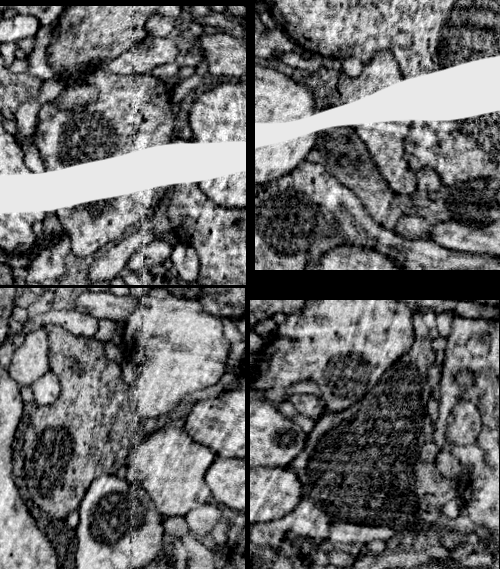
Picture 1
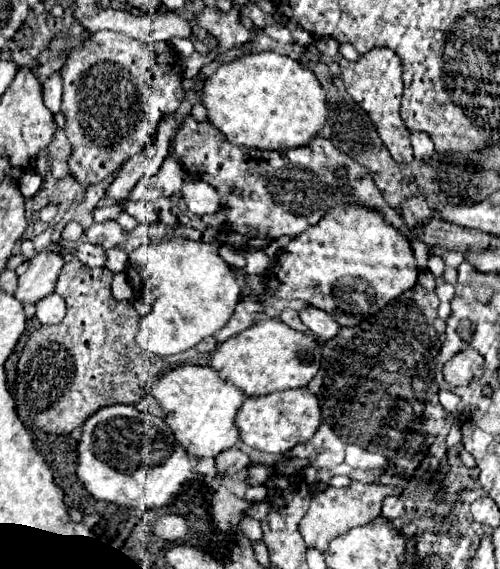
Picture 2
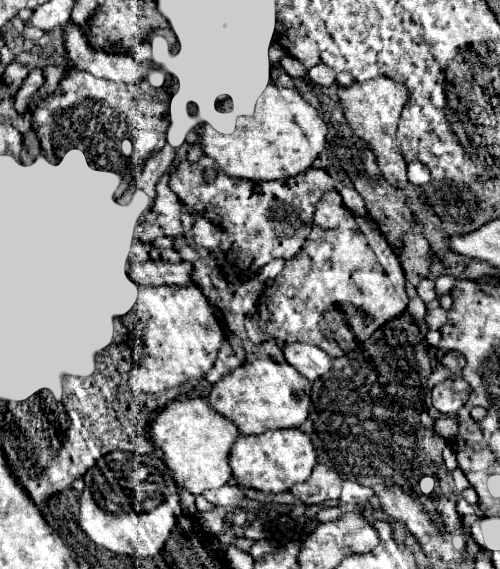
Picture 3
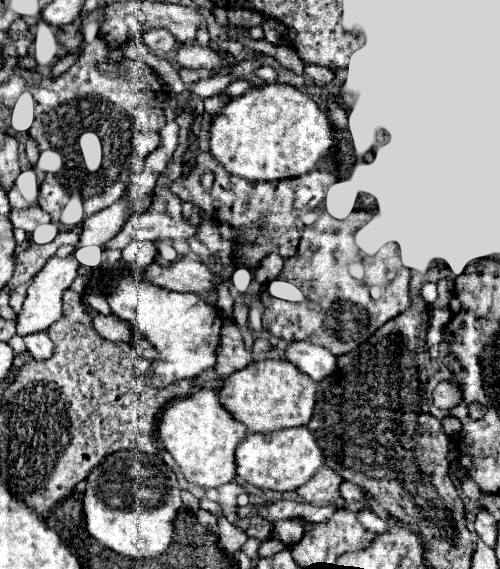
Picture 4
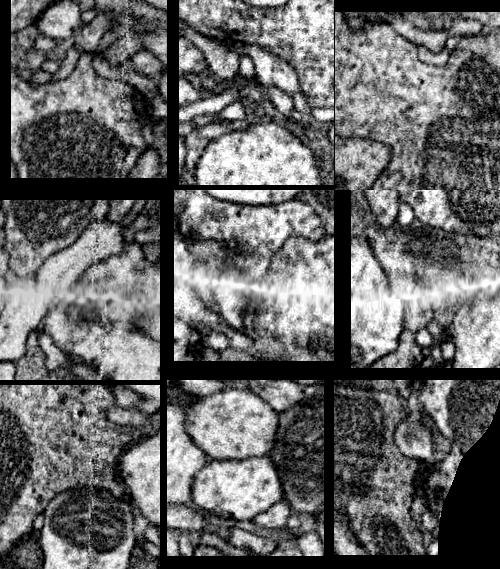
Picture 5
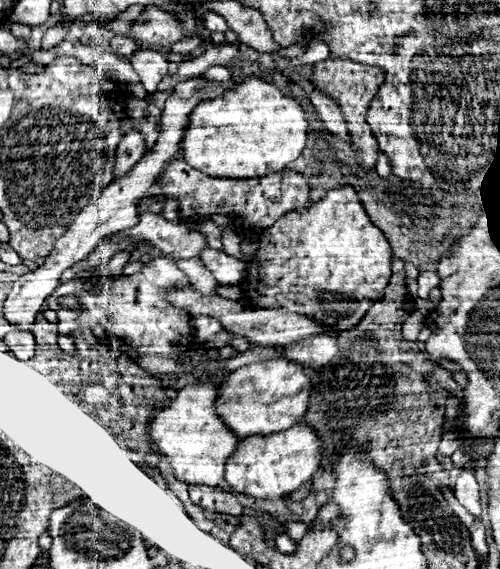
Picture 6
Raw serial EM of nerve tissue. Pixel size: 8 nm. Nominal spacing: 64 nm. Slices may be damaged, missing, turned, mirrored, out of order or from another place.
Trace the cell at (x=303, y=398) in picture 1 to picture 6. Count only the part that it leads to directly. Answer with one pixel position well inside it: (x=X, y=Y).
(x=321, y=350)

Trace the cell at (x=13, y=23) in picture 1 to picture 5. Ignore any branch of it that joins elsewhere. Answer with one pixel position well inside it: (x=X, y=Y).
(x=63, y=21)

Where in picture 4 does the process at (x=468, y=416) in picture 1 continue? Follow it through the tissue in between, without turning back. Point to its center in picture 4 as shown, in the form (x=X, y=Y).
(x=448, y=395)

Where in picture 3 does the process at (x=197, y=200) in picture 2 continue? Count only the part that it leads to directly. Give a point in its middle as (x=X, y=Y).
(x=206, y=235)

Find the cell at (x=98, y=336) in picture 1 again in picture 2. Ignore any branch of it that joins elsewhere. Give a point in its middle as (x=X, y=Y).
(x=118, y=260)

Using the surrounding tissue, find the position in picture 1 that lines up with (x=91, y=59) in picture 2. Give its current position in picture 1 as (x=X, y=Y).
(x=63, y=105)

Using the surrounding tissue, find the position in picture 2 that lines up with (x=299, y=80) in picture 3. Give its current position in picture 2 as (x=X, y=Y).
(x=305, y=48)

